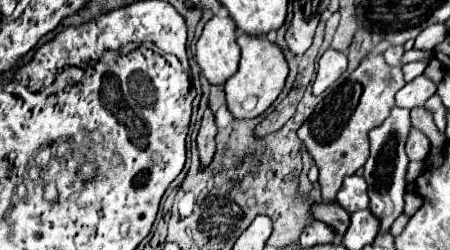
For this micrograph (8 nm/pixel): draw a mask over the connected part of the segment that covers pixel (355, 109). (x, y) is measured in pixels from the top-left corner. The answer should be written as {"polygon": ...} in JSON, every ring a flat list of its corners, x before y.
{"polygon":[[368,54,360,66,336,86,302,124,298,136,320,168,320,190,324,202,336,202,342,180,362,168,370,154,368,132,380,126,394,108,394,96,404,86,402,66,388,66,382,54]]}

